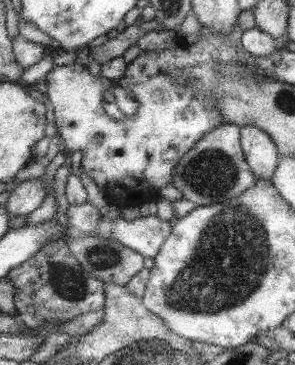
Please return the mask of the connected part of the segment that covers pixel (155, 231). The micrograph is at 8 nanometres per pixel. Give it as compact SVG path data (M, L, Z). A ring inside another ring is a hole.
M104 215L99 222L95 236L115 241L145 258L153 259L172 231L170 223L159 220L155 215L137 217L131 222L125 222L121 217L111 221Z

